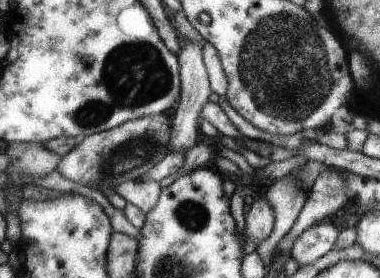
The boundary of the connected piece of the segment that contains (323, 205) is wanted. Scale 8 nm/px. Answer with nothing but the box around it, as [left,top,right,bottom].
[274,167,347,255]

